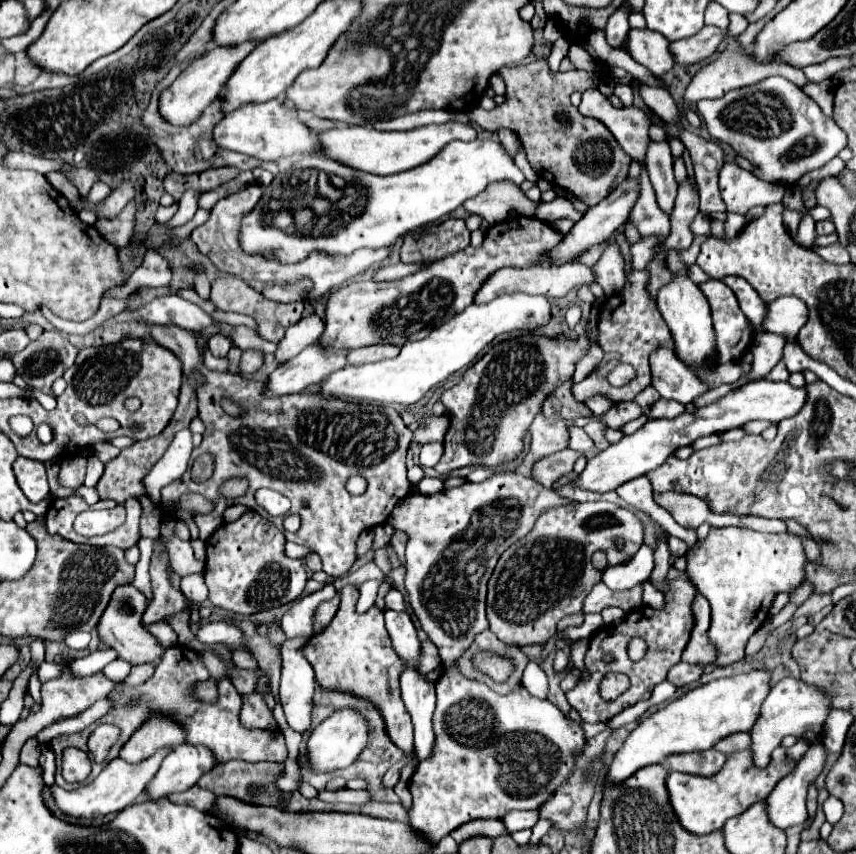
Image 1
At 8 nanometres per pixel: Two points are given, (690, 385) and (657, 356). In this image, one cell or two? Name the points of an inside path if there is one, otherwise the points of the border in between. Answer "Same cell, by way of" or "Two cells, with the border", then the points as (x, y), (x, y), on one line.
Same cell, by way of (690, 383)

